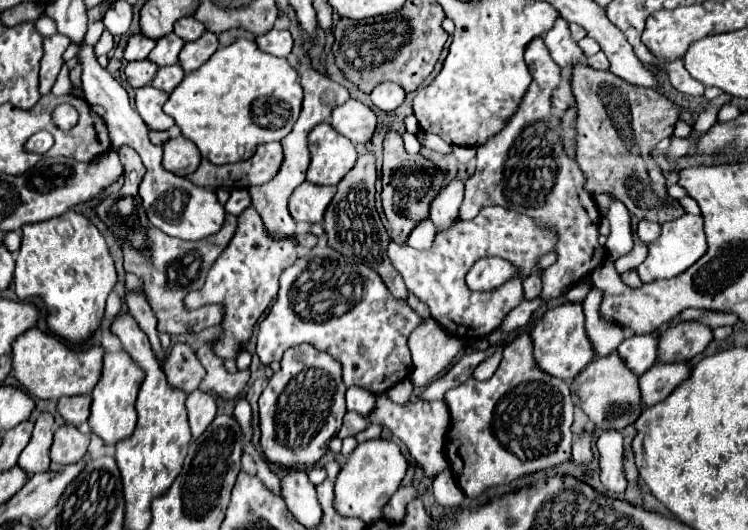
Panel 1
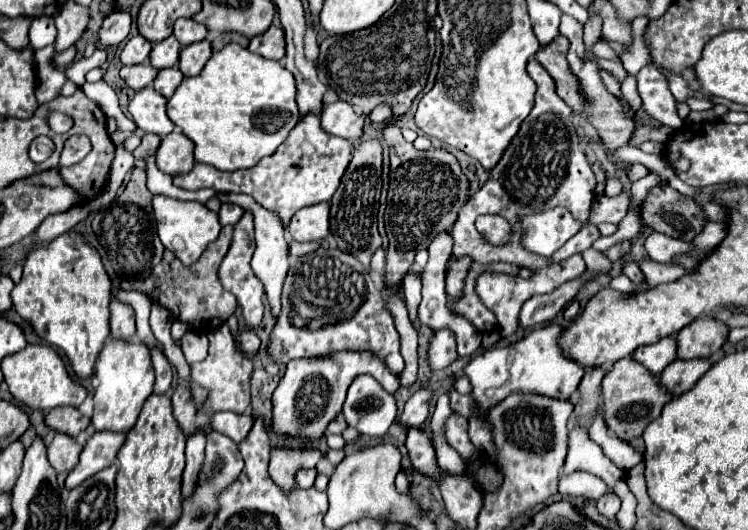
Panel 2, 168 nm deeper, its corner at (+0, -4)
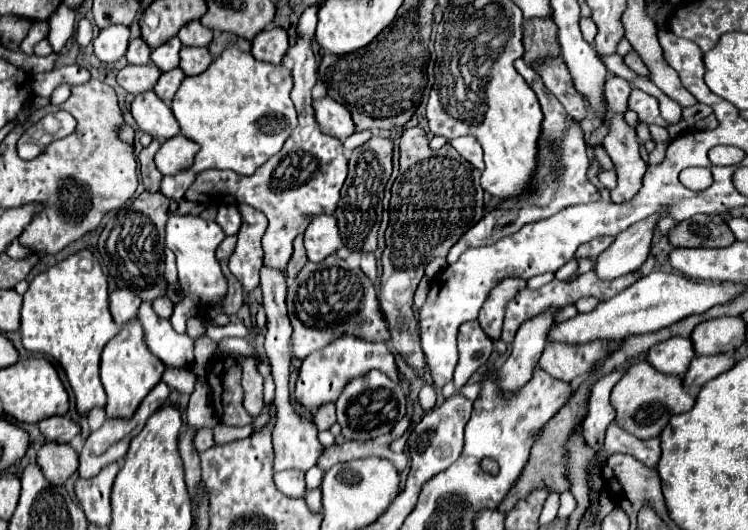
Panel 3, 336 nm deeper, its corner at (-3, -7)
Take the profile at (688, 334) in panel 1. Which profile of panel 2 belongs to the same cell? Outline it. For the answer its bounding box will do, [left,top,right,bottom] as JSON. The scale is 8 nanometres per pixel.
[676,316,728,360]

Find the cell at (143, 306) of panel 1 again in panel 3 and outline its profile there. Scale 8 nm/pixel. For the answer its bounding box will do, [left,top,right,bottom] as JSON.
[79,383,171,479]

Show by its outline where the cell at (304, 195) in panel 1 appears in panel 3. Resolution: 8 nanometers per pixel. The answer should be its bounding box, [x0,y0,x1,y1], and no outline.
[305,215,343,263]

